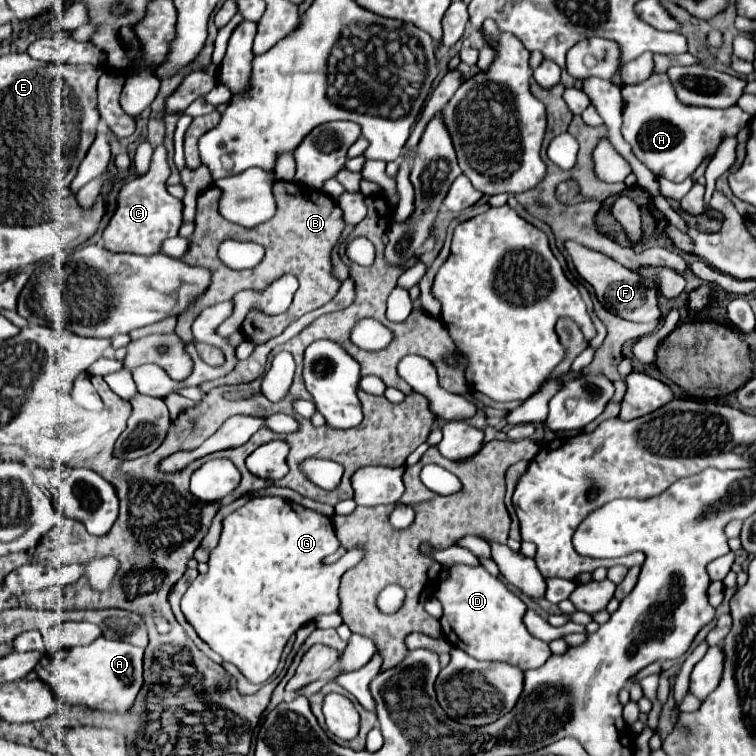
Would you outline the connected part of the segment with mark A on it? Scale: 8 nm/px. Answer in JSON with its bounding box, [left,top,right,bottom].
[38,638,144,710]

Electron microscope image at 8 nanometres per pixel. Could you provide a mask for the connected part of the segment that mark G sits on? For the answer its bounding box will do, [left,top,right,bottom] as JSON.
[182,496,363,684]

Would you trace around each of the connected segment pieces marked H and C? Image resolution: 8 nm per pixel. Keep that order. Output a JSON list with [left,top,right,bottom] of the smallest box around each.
[[622,74,750,182],[102,146,182,254]]

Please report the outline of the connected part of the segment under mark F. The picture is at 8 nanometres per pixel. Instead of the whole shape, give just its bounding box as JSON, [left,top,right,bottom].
[566,242,660,322]

